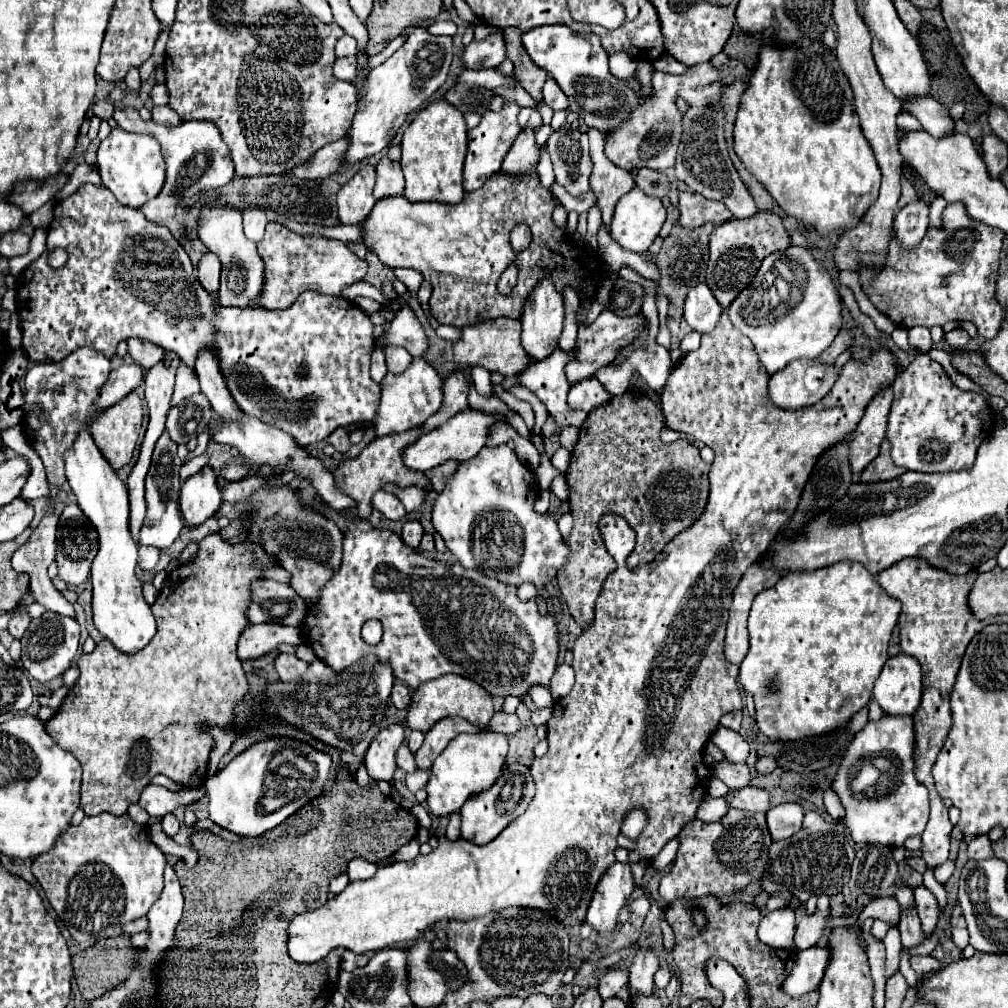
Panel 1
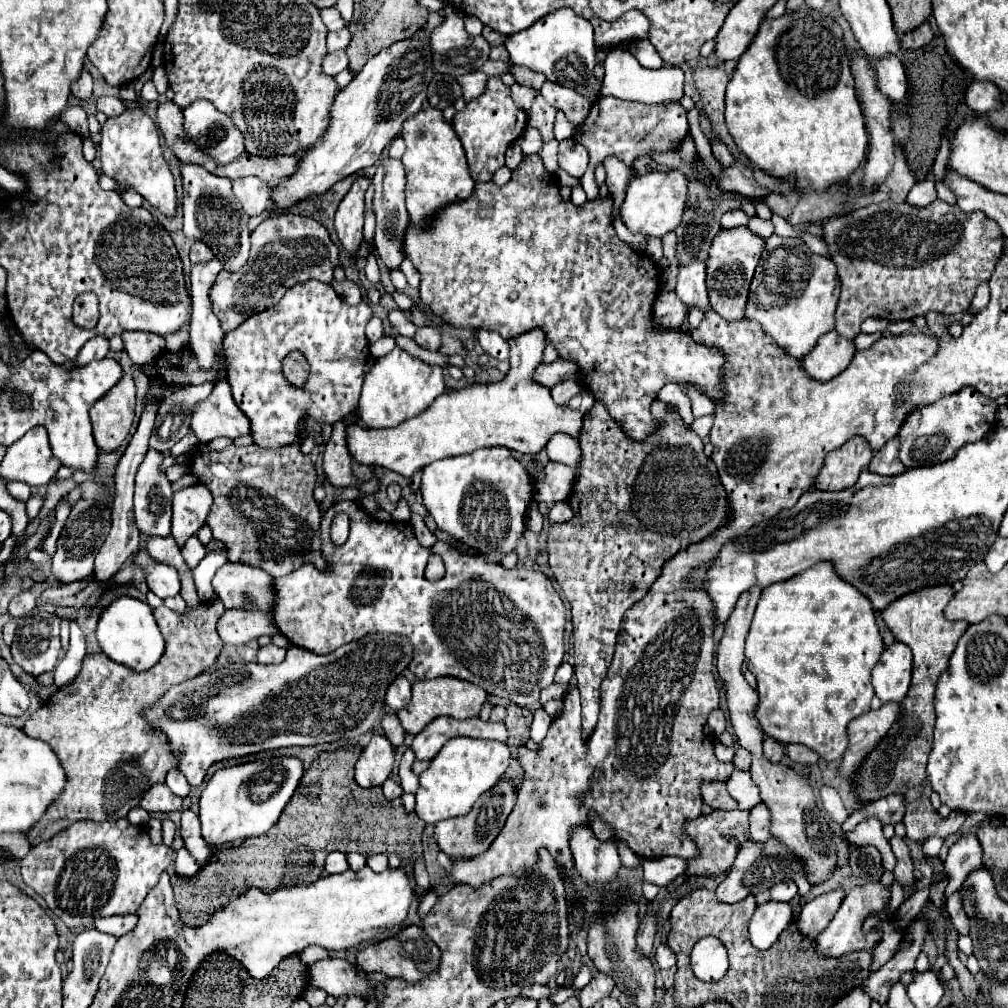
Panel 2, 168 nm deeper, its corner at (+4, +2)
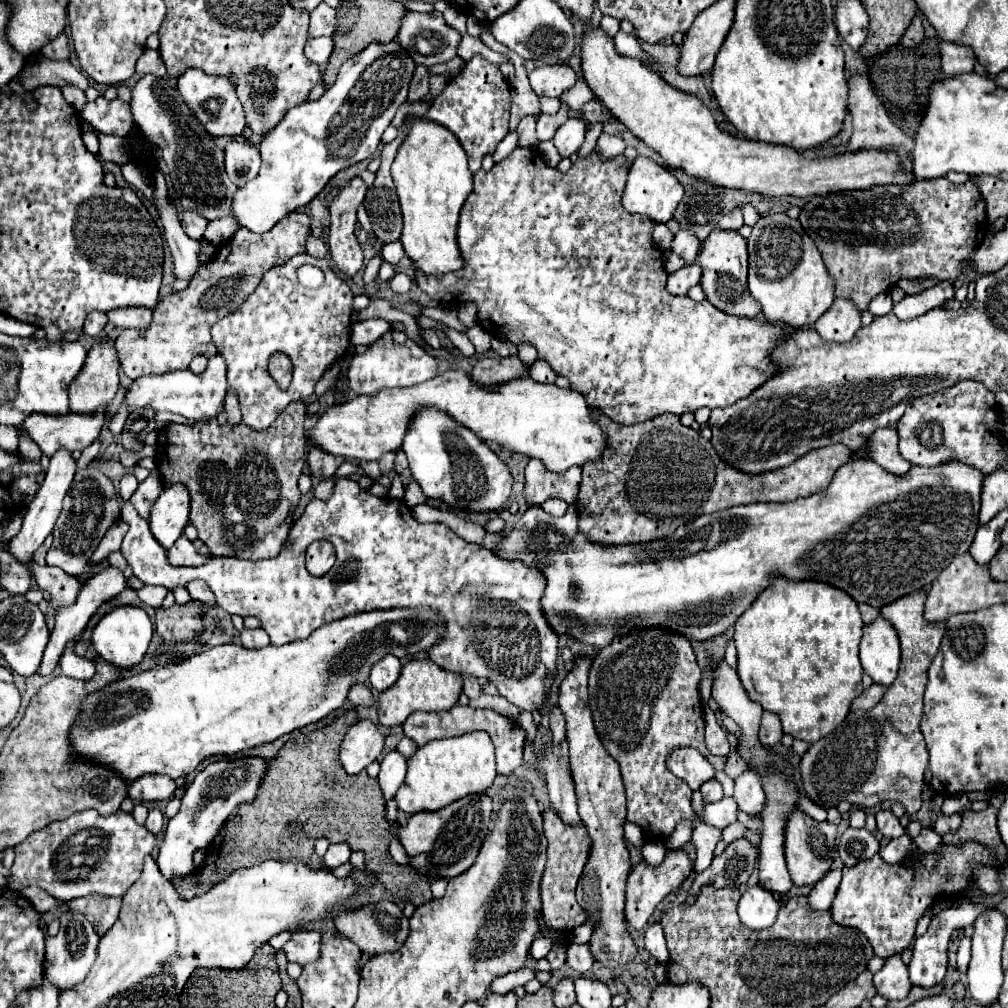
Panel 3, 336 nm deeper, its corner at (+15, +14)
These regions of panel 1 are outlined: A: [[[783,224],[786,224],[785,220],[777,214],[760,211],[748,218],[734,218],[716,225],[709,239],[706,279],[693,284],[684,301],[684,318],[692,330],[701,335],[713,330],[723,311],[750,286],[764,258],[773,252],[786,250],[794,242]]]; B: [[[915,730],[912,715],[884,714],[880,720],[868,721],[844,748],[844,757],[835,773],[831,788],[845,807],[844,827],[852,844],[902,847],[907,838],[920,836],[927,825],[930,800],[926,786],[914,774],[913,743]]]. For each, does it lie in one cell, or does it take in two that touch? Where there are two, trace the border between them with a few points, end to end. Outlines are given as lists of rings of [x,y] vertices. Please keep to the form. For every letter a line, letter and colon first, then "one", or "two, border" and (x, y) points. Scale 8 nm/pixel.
A: two, border (705, 280), (716, 301), (725, 309)
B: one

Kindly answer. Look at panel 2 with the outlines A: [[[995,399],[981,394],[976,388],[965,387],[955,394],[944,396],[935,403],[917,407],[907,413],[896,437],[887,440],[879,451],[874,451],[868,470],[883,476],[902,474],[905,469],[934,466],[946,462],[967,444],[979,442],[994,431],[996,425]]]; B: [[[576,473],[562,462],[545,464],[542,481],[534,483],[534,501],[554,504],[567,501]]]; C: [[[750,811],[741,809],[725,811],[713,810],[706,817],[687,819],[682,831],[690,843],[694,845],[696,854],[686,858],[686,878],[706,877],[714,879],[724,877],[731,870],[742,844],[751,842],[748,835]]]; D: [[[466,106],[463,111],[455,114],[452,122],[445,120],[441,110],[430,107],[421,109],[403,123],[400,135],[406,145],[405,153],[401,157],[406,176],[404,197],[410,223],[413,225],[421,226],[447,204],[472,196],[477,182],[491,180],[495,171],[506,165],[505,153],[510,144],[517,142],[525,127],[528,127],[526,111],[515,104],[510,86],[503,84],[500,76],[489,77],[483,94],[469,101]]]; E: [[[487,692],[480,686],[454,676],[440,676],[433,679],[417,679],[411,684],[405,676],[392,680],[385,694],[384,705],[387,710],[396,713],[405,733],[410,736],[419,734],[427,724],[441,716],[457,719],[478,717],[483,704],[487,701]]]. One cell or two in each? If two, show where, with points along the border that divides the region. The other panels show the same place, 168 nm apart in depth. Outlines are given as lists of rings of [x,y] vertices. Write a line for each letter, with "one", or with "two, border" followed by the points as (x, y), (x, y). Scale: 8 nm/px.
A: two, border (896, 437), (899, 442), (898, 459), (905, 468)
B: one
C: one
D: two, border (452, 122), (451, 125), (461, 142), (465, 154), (468, 172), (476, 182)
E: two, border (412, 684), (410, 701), (396, 713)

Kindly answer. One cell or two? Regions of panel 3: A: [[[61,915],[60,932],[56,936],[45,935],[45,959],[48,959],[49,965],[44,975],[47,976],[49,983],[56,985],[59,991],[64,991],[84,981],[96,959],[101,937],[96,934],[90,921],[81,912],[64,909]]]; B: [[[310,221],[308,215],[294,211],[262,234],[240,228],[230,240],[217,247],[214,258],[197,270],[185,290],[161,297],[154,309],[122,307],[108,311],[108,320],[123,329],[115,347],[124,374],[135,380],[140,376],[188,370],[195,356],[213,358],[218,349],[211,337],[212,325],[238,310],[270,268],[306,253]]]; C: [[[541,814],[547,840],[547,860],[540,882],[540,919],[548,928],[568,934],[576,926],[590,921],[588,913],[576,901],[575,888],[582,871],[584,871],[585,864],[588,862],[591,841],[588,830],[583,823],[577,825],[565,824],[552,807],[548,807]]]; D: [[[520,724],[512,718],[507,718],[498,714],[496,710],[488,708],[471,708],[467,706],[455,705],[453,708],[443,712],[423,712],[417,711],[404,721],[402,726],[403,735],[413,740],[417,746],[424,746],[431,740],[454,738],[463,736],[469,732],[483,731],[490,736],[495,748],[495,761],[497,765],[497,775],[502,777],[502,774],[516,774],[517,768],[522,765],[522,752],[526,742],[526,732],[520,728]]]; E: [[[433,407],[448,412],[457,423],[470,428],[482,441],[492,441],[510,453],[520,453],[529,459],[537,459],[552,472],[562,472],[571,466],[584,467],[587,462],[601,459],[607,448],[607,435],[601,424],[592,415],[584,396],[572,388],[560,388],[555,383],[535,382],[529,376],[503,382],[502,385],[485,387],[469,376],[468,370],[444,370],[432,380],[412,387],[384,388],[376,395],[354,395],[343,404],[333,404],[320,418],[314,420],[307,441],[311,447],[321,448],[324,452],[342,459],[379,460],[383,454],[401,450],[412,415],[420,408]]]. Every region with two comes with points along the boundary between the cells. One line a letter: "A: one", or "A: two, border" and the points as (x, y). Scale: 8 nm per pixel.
A: one
B: two, border (153, 309), (151, 322), (144, 328), (127, 327), (123, 329)
C: one
D: one
E: one

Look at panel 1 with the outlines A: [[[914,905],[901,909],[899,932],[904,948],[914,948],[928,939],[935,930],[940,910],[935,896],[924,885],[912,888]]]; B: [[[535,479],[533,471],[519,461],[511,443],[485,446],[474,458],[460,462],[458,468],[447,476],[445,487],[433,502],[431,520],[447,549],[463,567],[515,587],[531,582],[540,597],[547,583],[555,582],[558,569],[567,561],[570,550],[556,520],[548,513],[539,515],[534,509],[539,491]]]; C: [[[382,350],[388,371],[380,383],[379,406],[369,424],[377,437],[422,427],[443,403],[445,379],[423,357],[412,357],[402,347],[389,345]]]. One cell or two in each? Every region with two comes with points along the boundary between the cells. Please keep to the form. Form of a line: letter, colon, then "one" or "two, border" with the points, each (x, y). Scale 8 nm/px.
A: two, border (915, 904), (920, 928), (928, 936)
B: one
C: two, border (412, 357), (406, 368), (398, 372), (388, 371)

